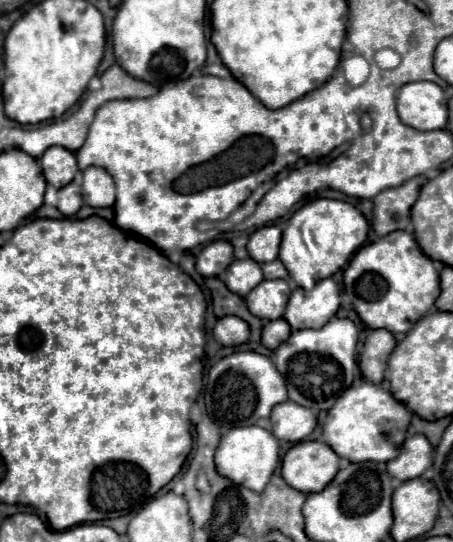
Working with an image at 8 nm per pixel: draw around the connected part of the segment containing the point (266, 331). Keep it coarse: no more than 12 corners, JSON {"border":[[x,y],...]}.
{"border":[[284,318],[266,322],[262,344],[276,350],[290,336]]}

